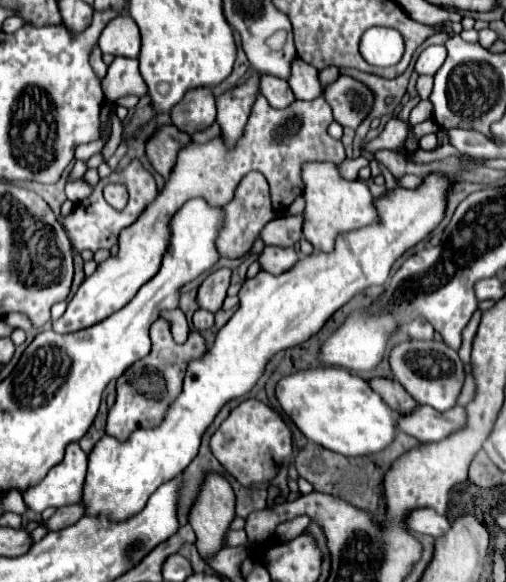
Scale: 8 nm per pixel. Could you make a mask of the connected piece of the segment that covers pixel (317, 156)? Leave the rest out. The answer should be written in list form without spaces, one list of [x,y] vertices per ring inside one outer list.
[[[259,94],[255,96],[255,102],[251,106],[251,114],[241,134],[241,140],[237,140],[233,148],[229,148],[221,136],[205,144],[197,144],[193,140],[187,142],[179,150],[177,162],[163,190],[145,208],[145,212],[141,212],[139,218],[121,232],[117,256],[99,264],[95,274],[85,278],[77,294],[67,304],[65,314],[53,322],[53,330],[61,334],[77,332],[105,320],[107,316],[123,308],[123,304],[127,304],[137,294],[137,290],[157,274],[163,254],[167,252],[169,246],[171,218],[191,198],[203,198],[213,208],[219,208],[233,198],[239,180],[247,172],[259,170],[269,182],[273,212],[285,214],[291,202],[303,194],[301,182],[303,162],[329,160],[341,164],[345,160],[345,148],[341,140],[335,140],[327,134],[331,122],[333,112],[321,96],[309,102],[293,100],[287,108],[271,108],[265,96]]]

